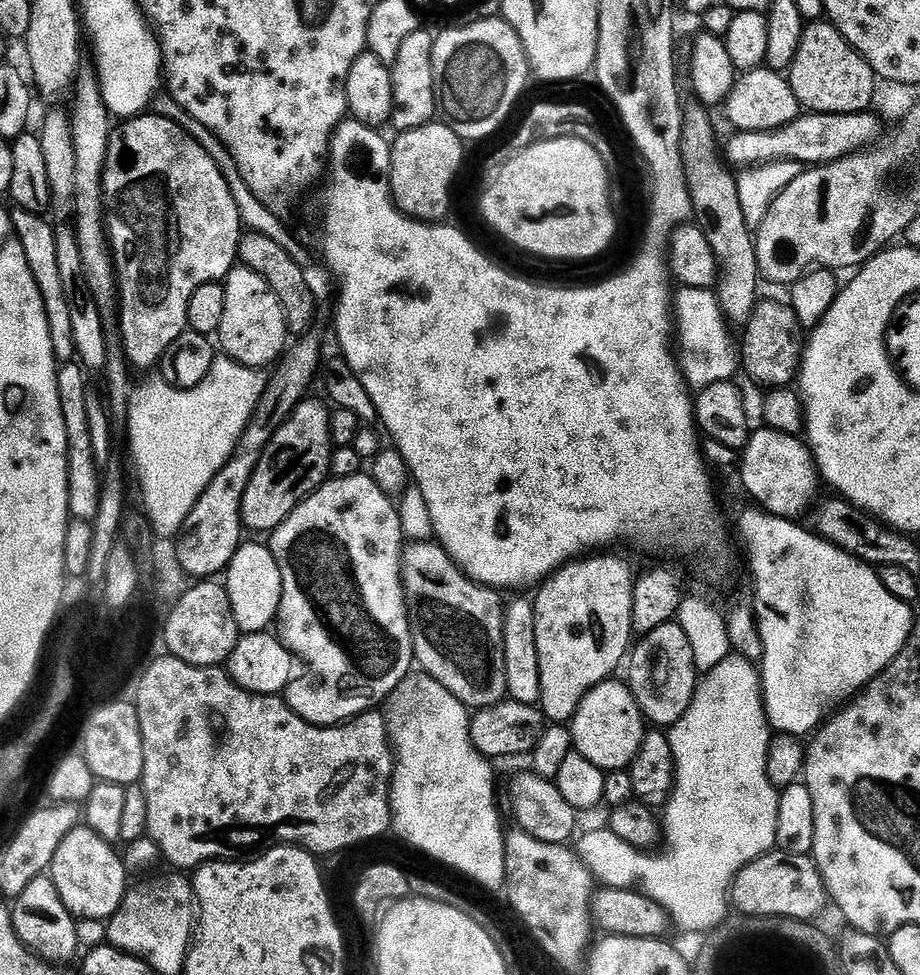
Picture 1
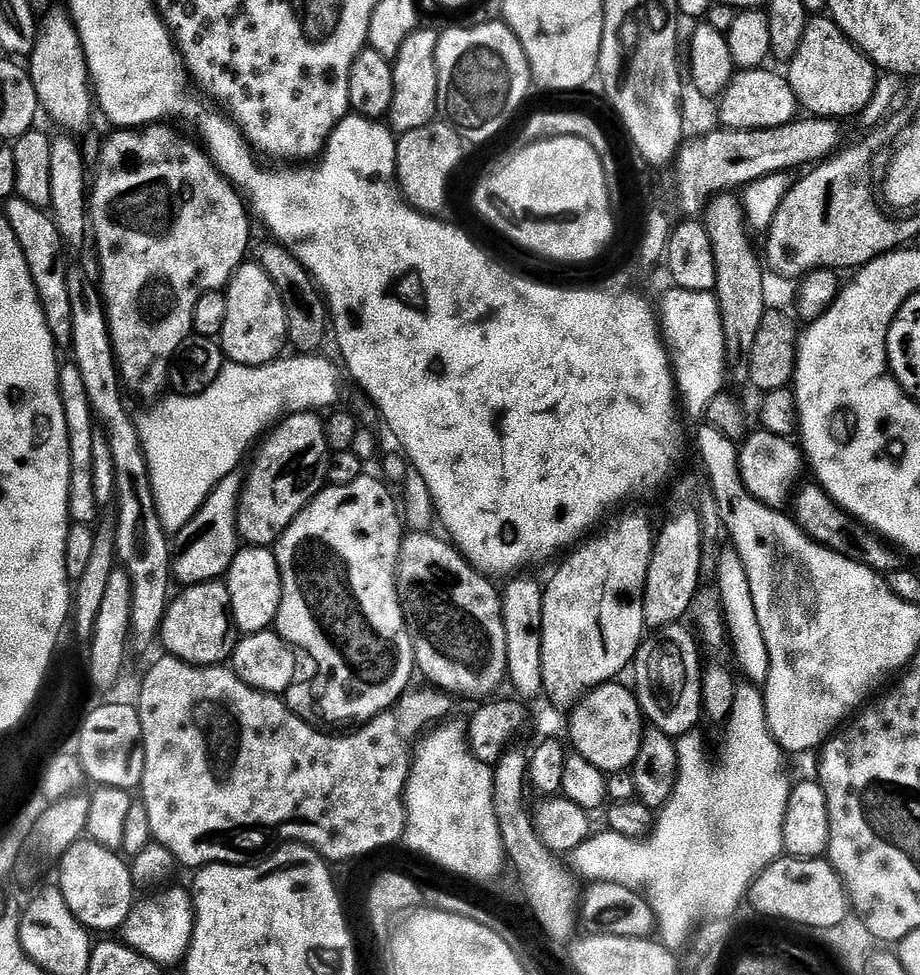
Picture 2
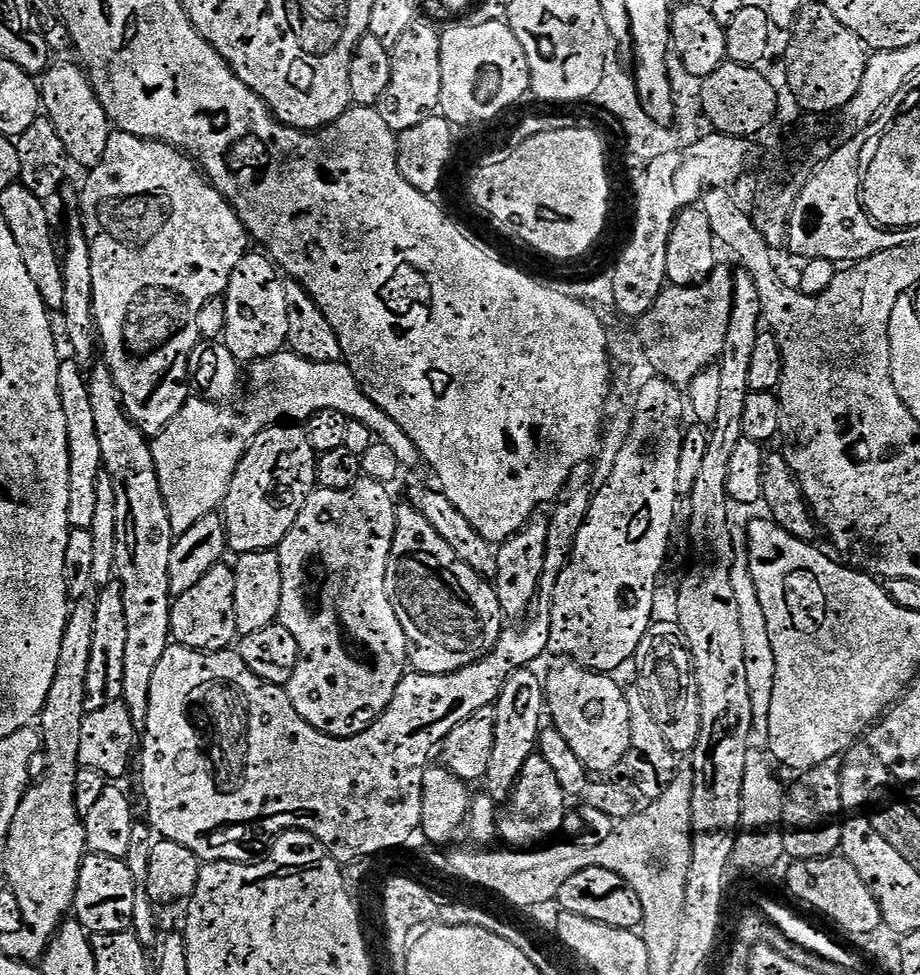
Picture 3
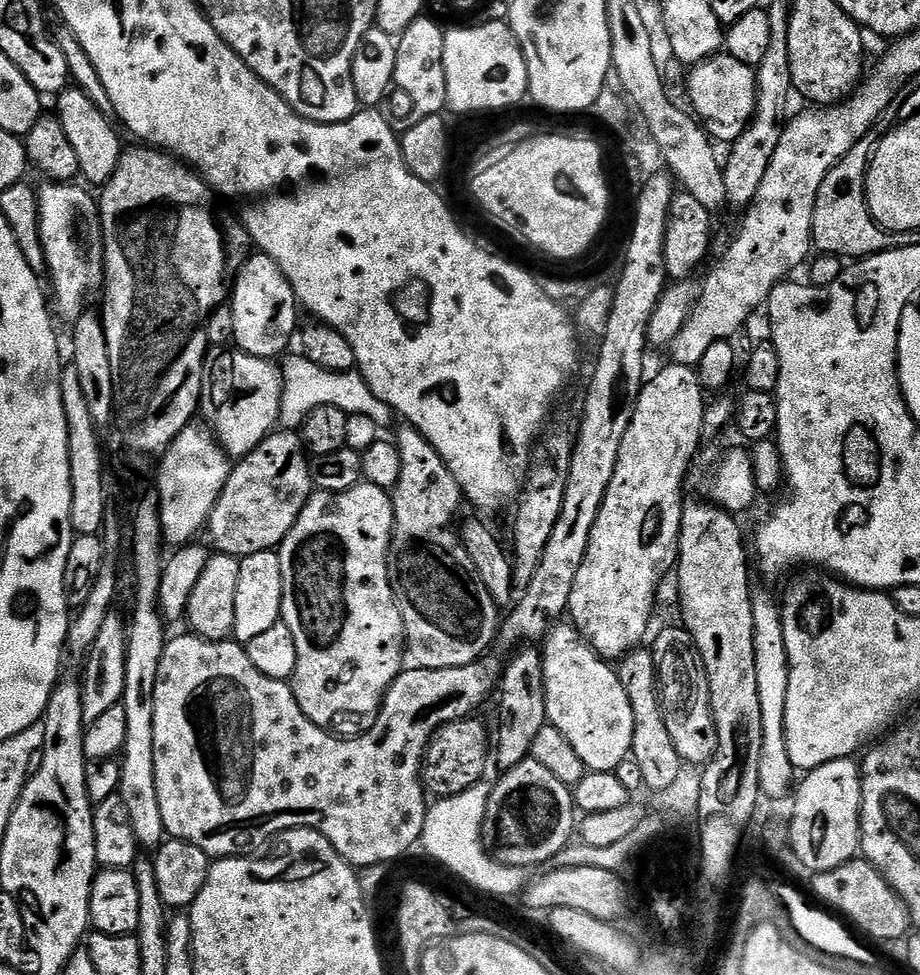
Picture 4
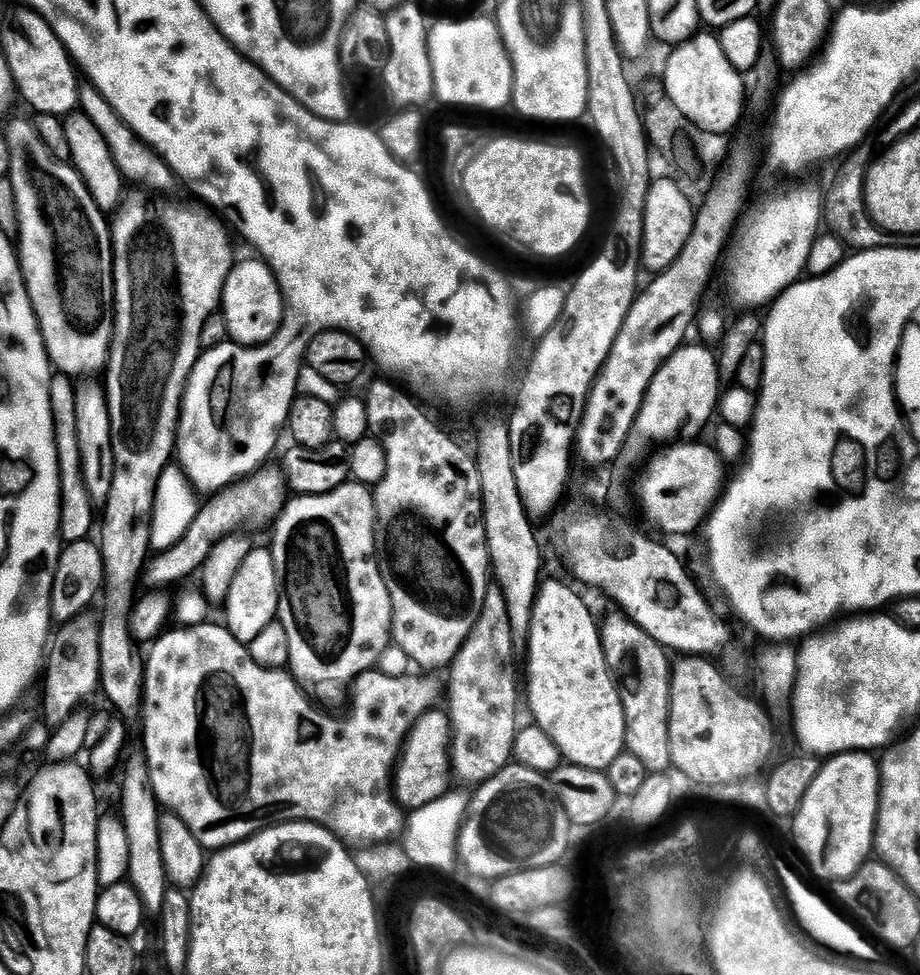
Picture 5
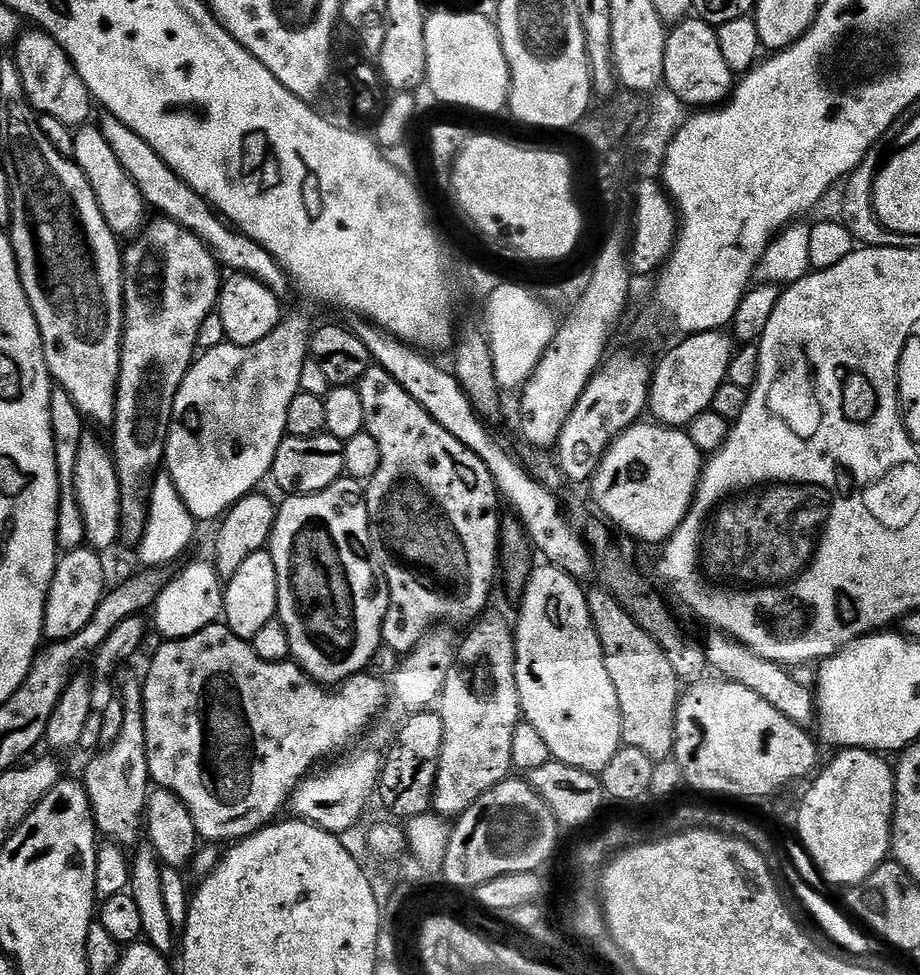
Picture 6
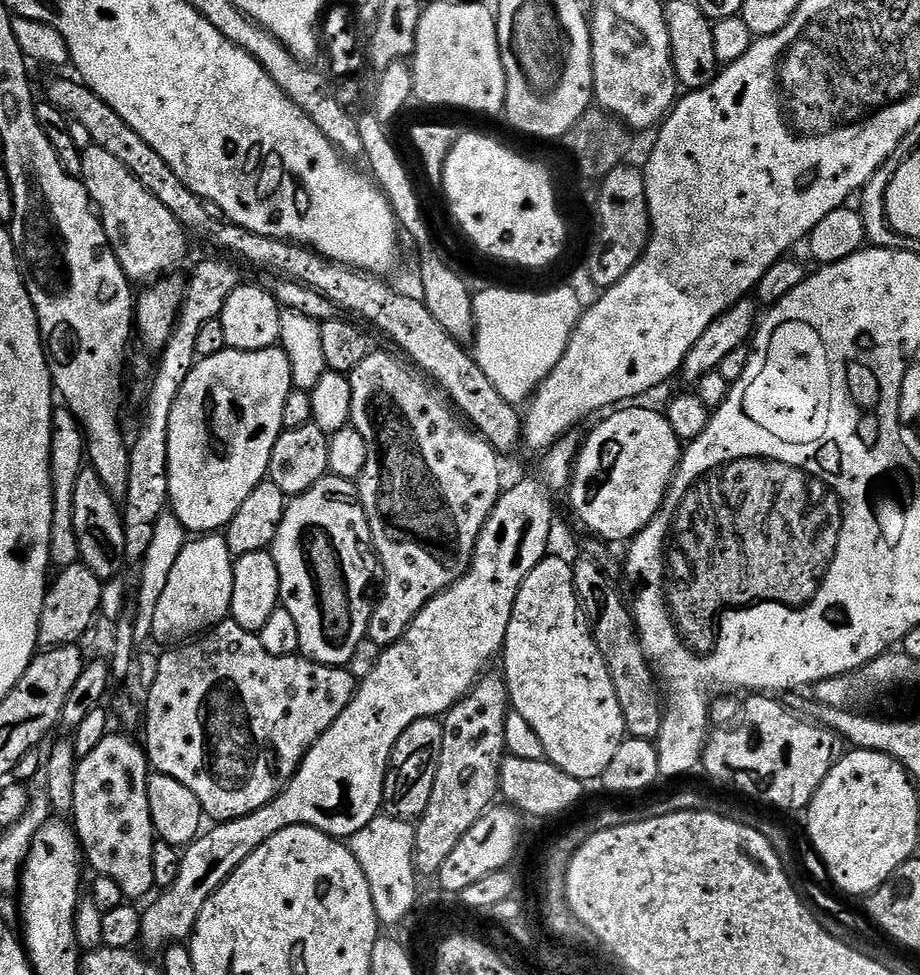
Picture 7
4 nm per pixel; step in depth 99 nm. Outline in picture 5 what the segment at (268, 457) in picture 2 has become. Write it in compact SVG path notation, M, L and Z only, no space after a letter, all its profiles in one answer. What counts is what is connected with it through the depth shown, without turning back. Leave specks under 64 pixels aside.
M263 466L251 472L243 480L238 480L230 487L222 489L211 497L209 504L199 505L194 522L190 522L190 530L182 534L182 538L173 548L157 551L149 559L143 573L143 583L149 589L160 590L164 584L176 584L187 576L195 577L201 566L206 562L210 550L222 538L243 533L244 528L264 528L279 520L285 504L290 499L288 477L283 467Z

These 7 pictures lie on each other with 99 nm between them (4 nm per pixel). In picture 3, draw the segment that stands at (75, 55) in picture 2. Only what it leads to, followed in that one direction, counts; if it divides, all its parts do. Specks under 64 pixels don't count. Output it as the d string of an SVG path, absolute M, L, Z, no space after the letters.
M53 63L39 81L40 99L43 115L52 123L54 130L58 130L58 138L62 138L62 146L66 146L69 161L85 170L91 170L98 162L102 162L102 154L106 154L110 121L102 102L96 97L96 91L92 89L92 82L88 79L87 71L79 63L76 64Z

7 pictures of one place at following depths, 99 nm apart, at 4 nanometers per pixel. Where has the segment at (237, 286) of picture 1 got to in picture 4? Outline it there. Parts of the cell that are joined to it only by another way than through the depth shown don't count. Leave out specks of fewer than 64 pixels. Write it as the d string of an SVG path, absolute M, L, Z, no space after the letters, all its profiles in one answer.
M255 254L240 268L236 285L230 288L230 307L234 316L232 339L239 351L247 356L272 360L297 335L296 312L298 305L290 282L278 265L266 255Z

